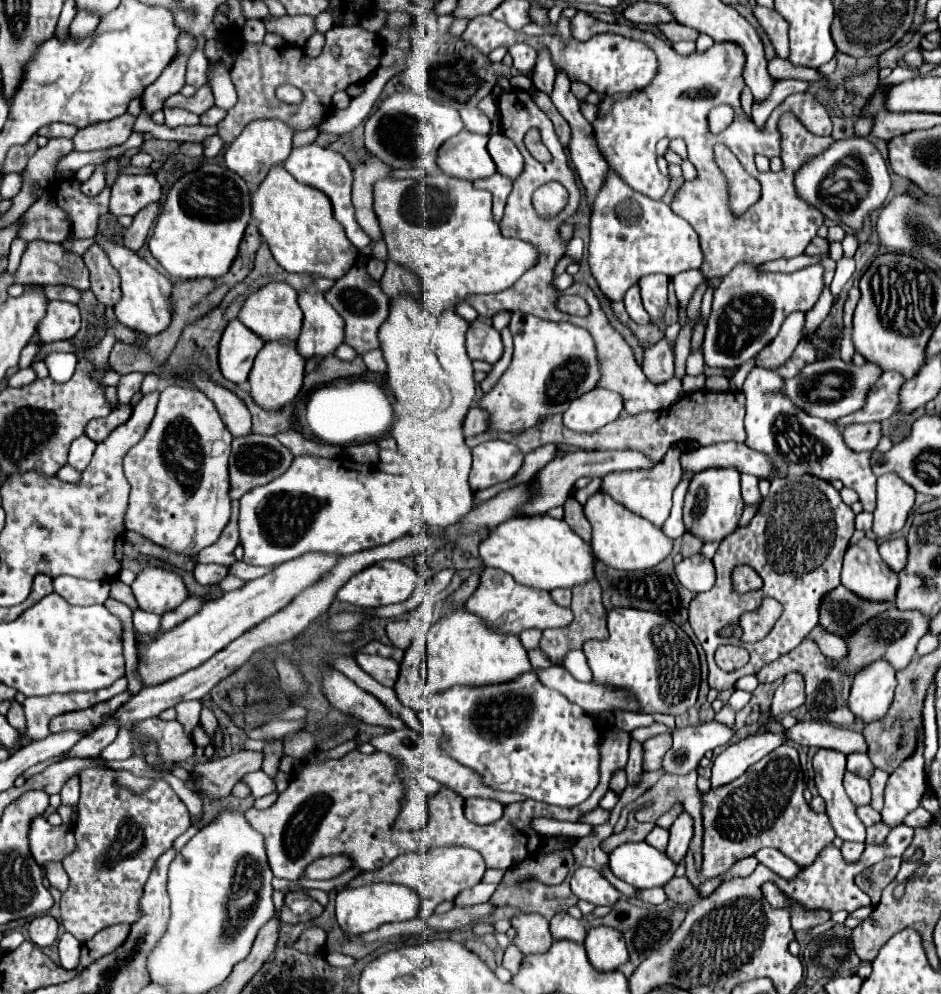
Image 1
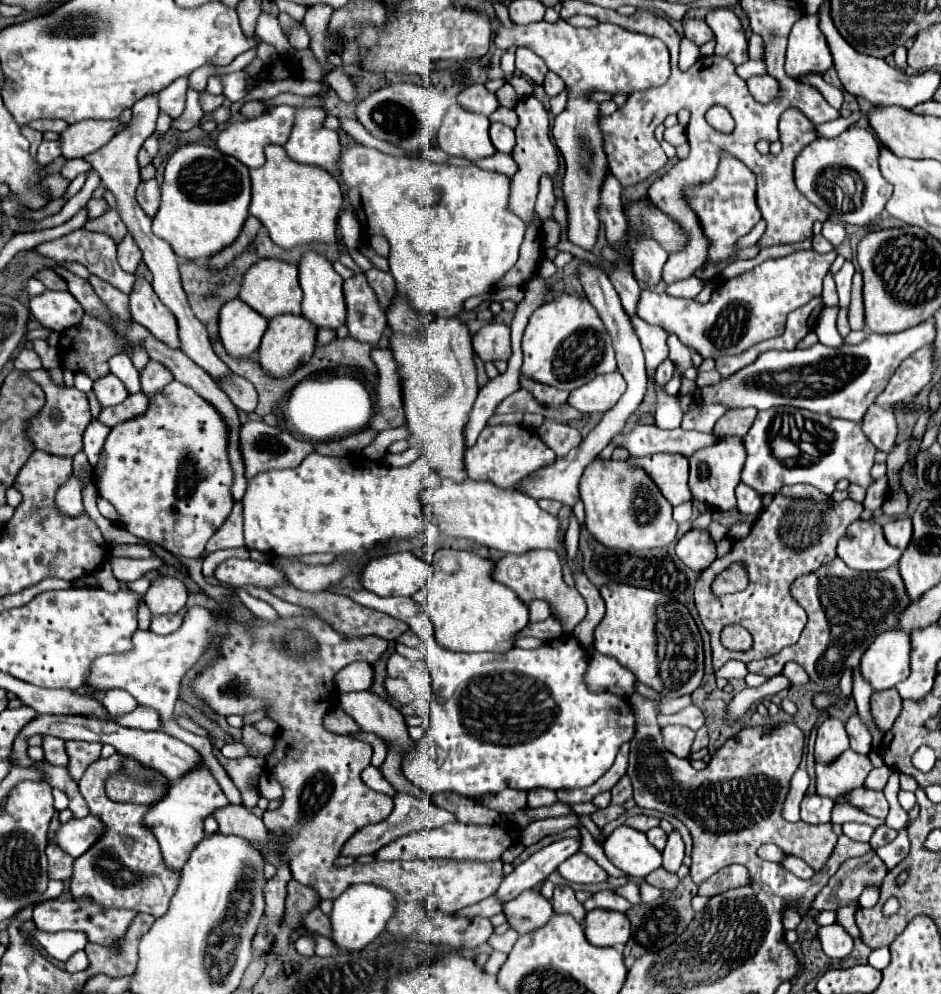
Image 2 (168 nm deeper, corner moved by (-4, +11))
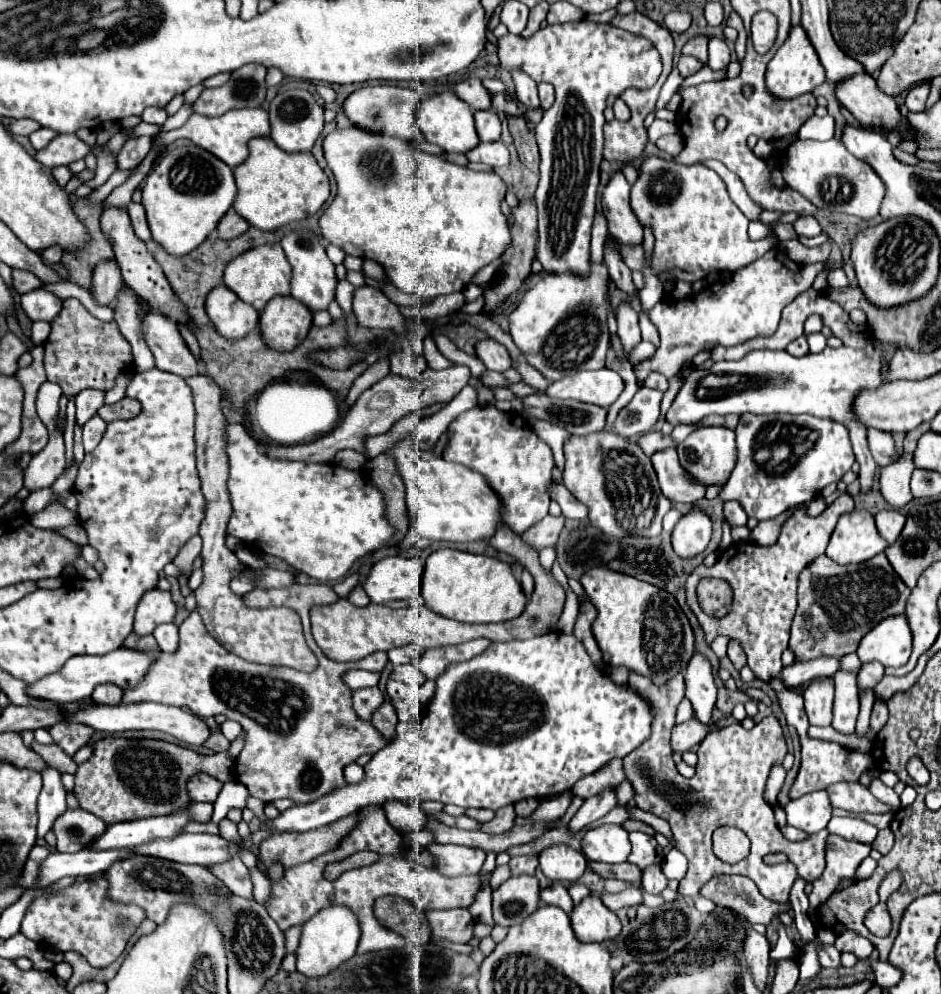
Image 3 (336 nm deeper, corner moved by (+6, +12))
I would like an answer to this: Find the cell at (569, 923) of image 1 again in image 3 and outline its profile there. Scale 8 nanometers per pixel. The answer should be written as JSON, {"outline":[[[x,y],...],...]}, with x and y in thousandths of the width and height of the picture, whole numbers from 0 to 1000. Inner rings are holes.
{"outline":[[[589,887],[589,889],[580,891],[580,893],[574,897],[574,907],[576,907],[576,909],[589,909],[589,911],[595,911],[601,920],[608,918],[608,913],[610,913],[608,903],[606,903],[601,891],[595,889],[595,887]]]}

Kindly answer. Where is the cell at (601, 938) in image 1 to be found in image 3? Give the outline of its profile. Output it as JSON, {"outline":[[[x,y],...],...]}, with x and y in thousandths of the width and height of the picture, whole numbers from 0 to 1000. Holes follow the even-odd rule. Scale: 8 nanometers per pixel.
{"outline":[[[627,899],[606,918],[610,940],[618,948],[644,948],[659,940],[661,930],[657,922],[642,911],[642,907]]]}

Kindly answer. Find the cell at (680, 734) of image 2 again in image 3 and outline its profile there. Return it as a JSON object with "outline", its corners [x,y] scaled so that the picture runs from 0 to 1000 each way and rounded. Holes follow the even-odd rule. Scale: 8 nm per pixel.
{"outline":[[[731,724],[725,728],[718,728],[714,734],[714,755],[716,757],[731,757],[740,748],[744,748],[752,738],[752,732],[740,724]]]}

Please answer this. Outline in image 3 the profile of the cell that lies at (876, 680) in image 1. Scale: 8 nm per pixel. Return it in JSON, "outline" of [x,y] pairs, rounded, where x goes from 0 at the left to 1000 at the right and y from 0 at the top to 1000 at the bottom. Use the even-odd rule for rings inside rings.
{"outline":[[[963,618],[954,622],[939,622],[914,646],[912,660],[916,666],[933,664],[939,670],[961,670],[969,656],[969,638]]]}

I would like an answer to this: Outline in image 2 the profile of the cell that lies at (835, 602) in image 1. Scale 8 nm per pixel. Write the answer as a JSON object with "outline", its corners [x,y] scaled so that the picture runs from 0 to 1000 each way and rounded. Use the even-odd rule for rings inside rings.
{"outline":[[[891,560],[865,576],[848,580],[842,587],[840,597],[859,617],[859,629],[854,631],[854,639],[850,639],[850,647],[835,651],[816,663],[797,665],[795,675],[818,683],[830,678],[837,665],[846,665],[874,695],[888,693],[895,677],[901,671],[910,671],[920,651],[925,651],[935,637],[948,633],[952,619],[967,609],[954,570],[933,576],[914,576],[901,572]]]}

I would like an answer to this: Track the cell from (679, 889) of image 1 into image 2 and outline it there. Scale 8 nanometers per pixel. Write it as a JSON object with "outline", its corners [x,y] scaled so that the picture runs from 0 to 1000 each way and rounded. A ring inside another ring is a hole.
{"outline":[[[704,872],[701,874],[697,874],[697,876],[693,876],[691,880],[687,880],[687,888],[691,888],[691,890],[695,890],[695,892],[701,892],[701,894],[718,894],[721,892],[721,888],[723,888],[723,884],[721,884],[721,880],[718,878],[712,878],[712,876],[706,876]]]}

